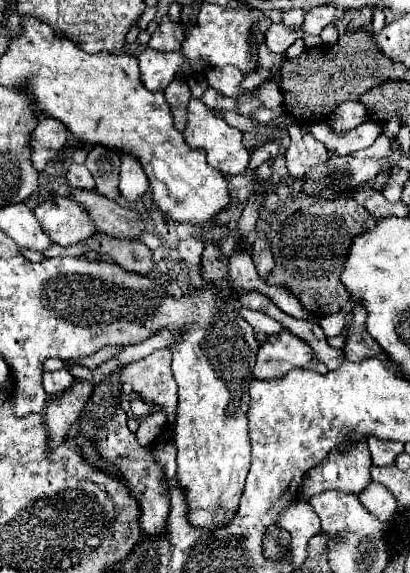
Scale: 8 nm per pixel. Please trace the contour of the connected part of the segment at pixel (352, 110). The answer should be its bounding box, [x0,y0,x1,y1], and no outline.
[330,101,368,133]

